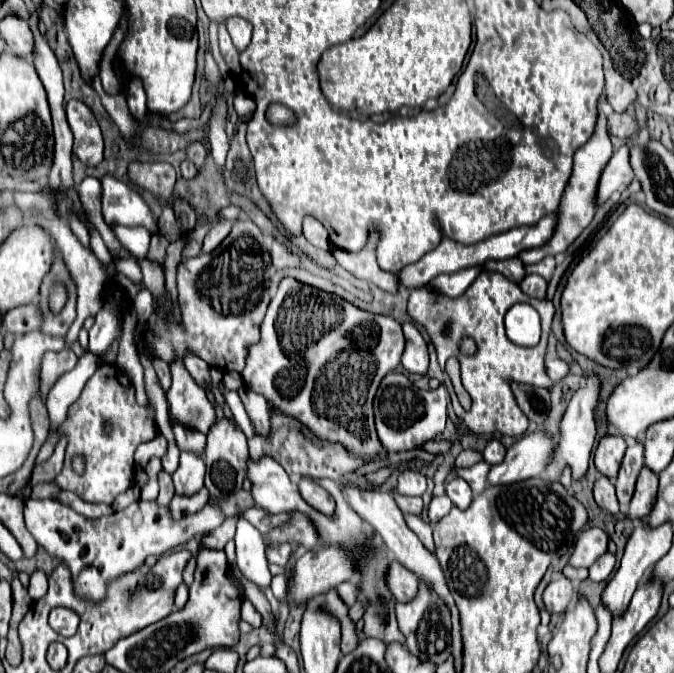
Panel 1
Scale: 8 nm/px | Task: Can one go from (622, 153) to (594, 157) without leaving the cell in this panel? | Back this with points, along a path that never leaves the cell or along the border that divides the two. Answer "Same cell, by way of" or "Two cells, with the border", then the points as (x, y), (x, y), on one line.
Two cells, with the border (596, 209), (595, 194), (597, 193), (599, 178), (601, 177), (603, 168), (605, 168), (607, 162), (609, 162), (609, 160), (611, 159), (613, 148)

